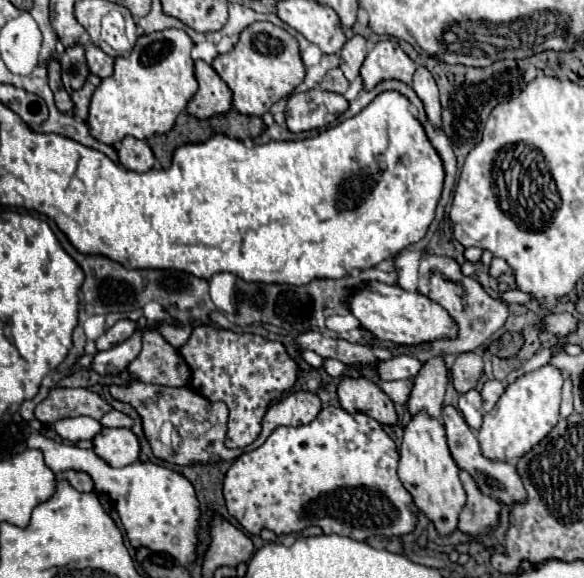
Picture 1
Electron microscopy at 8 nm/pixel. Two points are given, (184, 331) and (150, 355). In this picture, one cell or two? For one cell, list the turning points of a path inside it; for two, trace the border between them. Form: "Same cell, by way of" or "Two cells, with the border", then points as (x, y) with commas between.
Two cells, with the border (158, 331), (173, 348), (179, 351)

